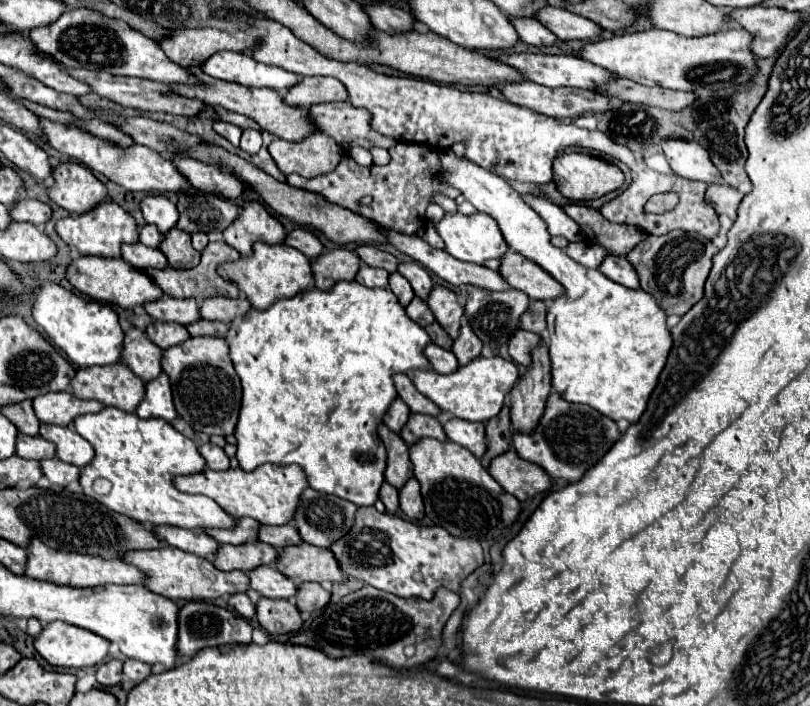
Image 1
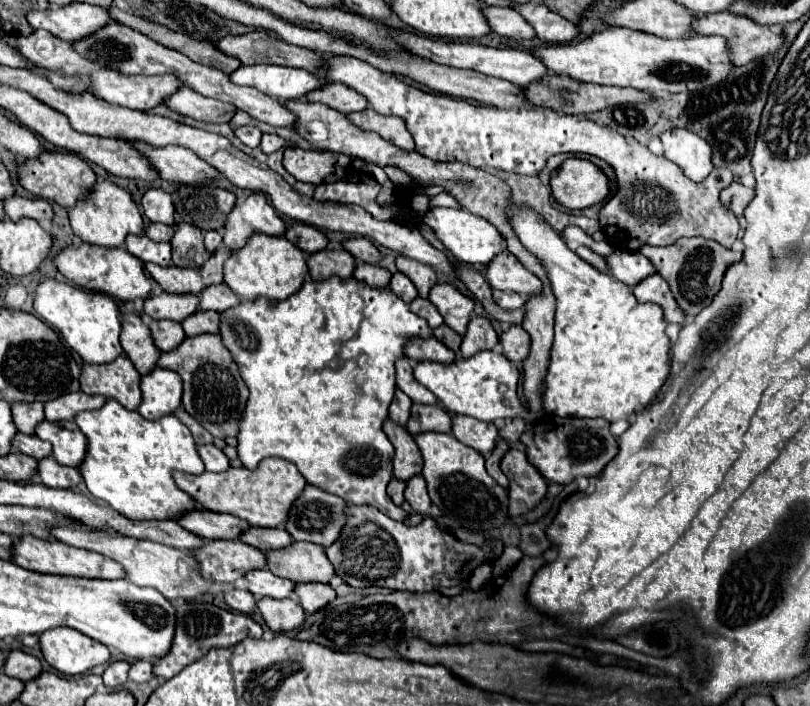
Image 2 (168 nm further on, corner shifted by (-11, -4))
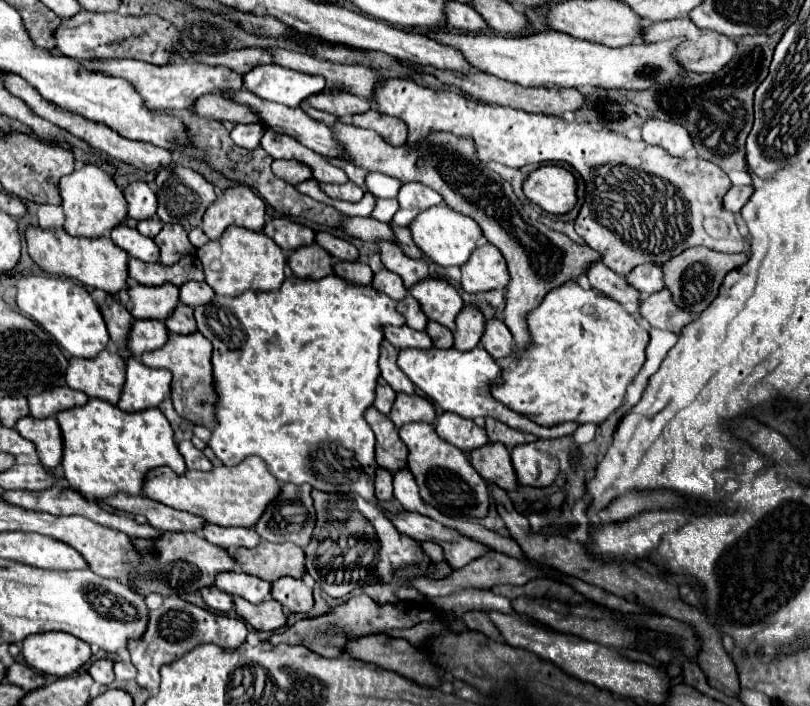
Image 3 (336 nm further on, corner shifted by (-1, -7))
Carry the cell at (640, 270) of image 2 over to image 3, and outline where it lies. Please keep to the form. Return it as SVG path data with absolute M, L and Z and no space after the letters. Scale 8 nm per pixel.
M645 264L645 266L633 268L633 270L625 276L625 280L627 280L635 290L639 290L643 298L649 296L649 294L653 294L653 292L657 292L657 290L661 290L661 288L665 286L665 284L663 284L663 276L661 276L661 270L659 270L659 266L655 266L655 264Z

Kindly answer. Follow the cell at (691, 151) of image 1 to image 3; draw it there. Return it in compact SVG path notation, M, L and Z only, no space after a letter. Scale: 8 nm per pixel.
M651 118L641 126L641 134L643 134L643 140L647 144L661 146L675 158L695 156L693 140L691 140L689 132L679 124Z

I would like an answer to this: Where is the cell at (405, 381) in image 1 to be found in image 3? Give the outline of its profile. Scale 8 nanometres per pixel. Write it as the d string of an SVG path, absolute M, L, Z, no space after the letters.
M383 340L381 344L381 358L379 358L379 368L381 368L381 376L387 380L387 384L395 390L395 392L403 392L403 394L415 394L415 384L401 372L401 368L397 366L397 350Z

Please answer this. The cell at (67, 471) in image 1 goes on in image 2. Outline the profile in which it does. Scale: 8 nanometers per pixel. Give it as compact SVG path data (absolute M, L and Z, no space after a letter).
M53 457L39 459L37 473L39 473L39 481L45 487L59 487L59 489L75 489L83 479L79 469L59 465Z

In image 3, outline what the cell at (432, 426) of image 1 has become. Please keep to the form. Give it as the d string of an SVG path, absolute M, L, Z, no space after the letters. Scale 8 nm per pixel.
M397 394L397 400L395 400L395 406L389 414L389 418L393 420L393 424L397 428L405 426L405 424L411 424L411 422L427 422L427 424L433 424L435 420L435 410L433 410L433 404L415 394L415 396L407 396L407 394Z

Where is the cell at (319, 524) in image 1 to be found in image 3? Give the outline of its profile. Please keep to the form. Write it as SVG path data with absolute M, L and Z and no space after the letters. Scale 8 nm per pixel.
M285 484L279 492L279 496L267 506L263 516L259 518L255 530L263 540L269 542L293 542L301 548L305 548L311 542L313 530L315 530L315 508L311 498L311 486L309 484Z

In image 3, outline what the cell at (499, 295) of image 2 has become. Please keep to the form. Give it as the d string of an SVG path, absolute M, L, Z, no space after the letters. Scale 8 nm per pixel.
M491 290L491 292L487 292L485 294L485 300L493 308L497 308L497 310L503 310L503 306L505 306L505 294L503 294L503 290Z

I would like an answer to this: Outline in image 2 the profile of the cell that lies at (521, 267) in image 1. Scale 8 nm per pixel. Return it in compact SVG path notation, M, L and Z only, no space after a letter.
M507 249L487 263L485 279L493 289L517 291L519 295L541 293L541 281L529 273Z

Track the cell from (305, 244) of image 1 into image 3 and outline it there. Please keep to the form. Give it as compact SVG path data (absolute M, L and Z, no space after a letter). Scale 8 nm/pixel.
M275 218L265 224L263 232L275 240L277 246L281 246L285 252L293 252L303 246L311 246L315 242L315 232L299 222L293 222L289 218Z

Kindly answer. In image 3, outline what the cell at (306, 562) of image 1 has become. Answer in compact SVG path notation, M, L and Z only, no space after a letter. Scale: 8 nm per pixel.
M263 540L255 548L239 548L233 556L243 572L267 582L305 574L305 552L295 544L267 544Z

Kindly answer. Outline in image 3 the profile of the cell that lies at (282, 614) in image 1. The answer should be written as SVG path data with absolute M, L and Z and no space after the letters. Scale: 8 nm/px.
M239 596L233 598L235 612L251 624L255 630L263 632L275 632L287 624L287 616L283 612L283 606L277 600L265 600L261 604L251 604Z

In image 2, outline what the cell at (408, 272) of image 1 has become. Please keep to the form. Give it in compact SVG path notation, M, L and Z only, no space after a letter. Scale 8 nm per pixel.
M397 257L395 259L395 265L401 273L405 273L413 285L417 287L419 291L419 297L425 297L429 295L429 289L437 283L437 275L435 275L435 269L425 265L425 263L419 263L419 261L413 261L413 259L407 259L407 257Z

